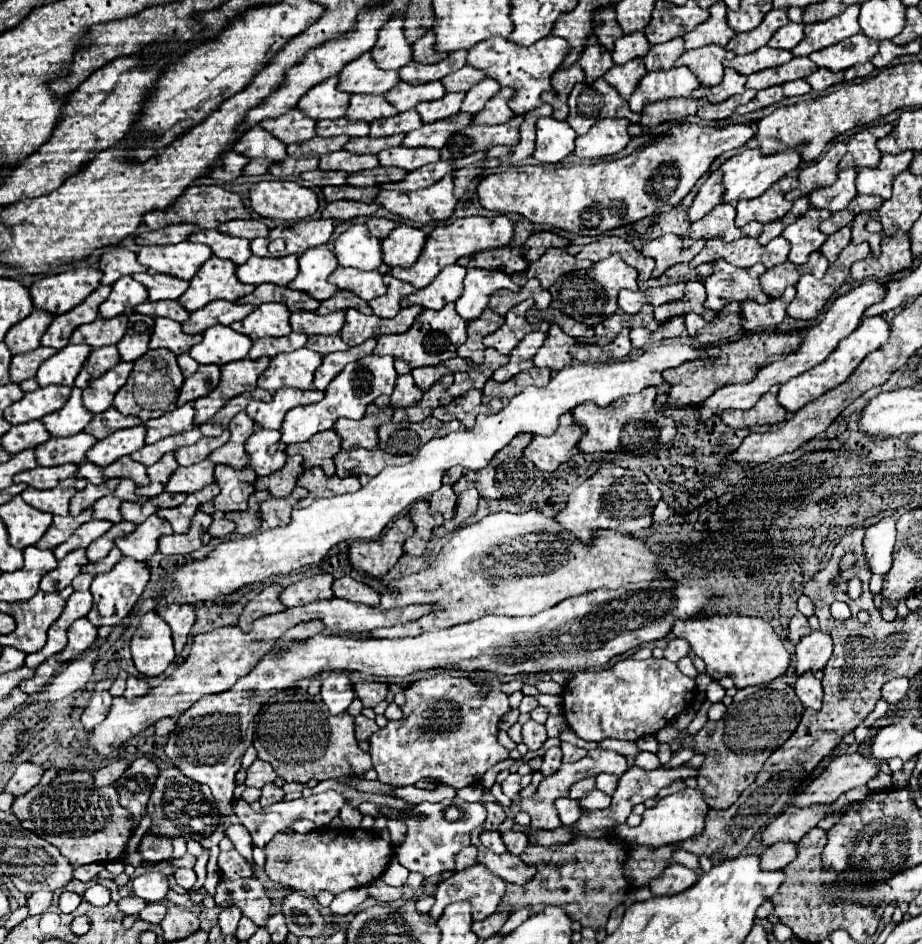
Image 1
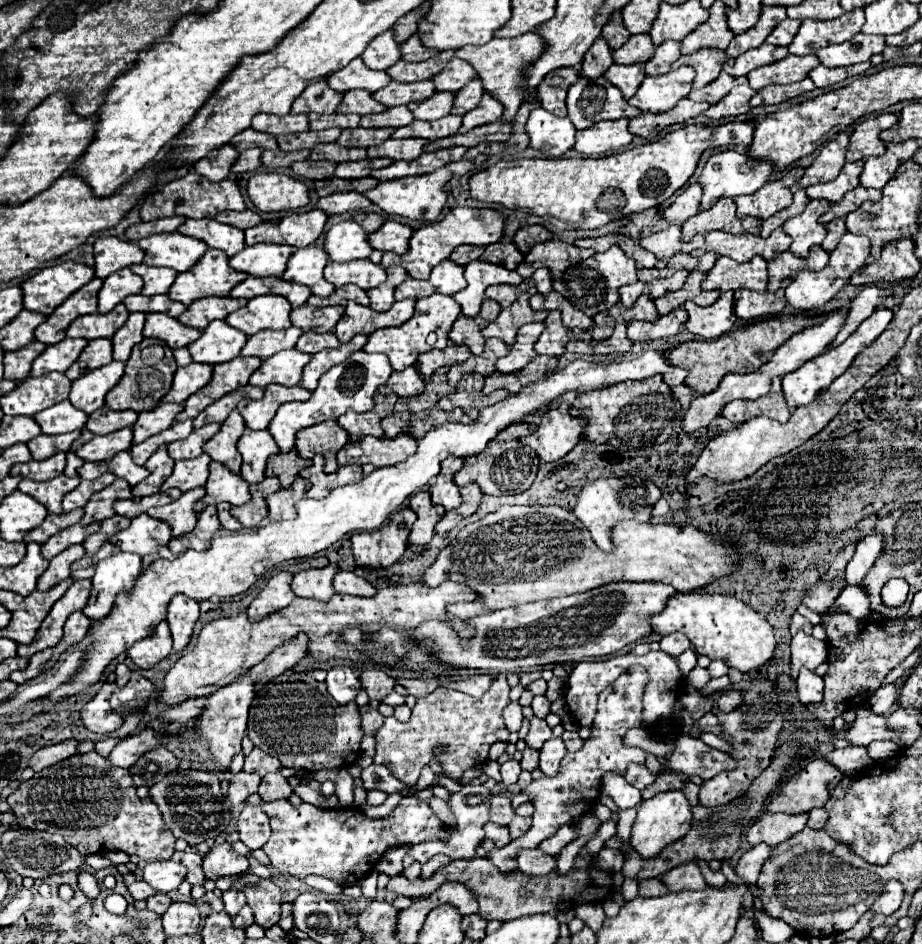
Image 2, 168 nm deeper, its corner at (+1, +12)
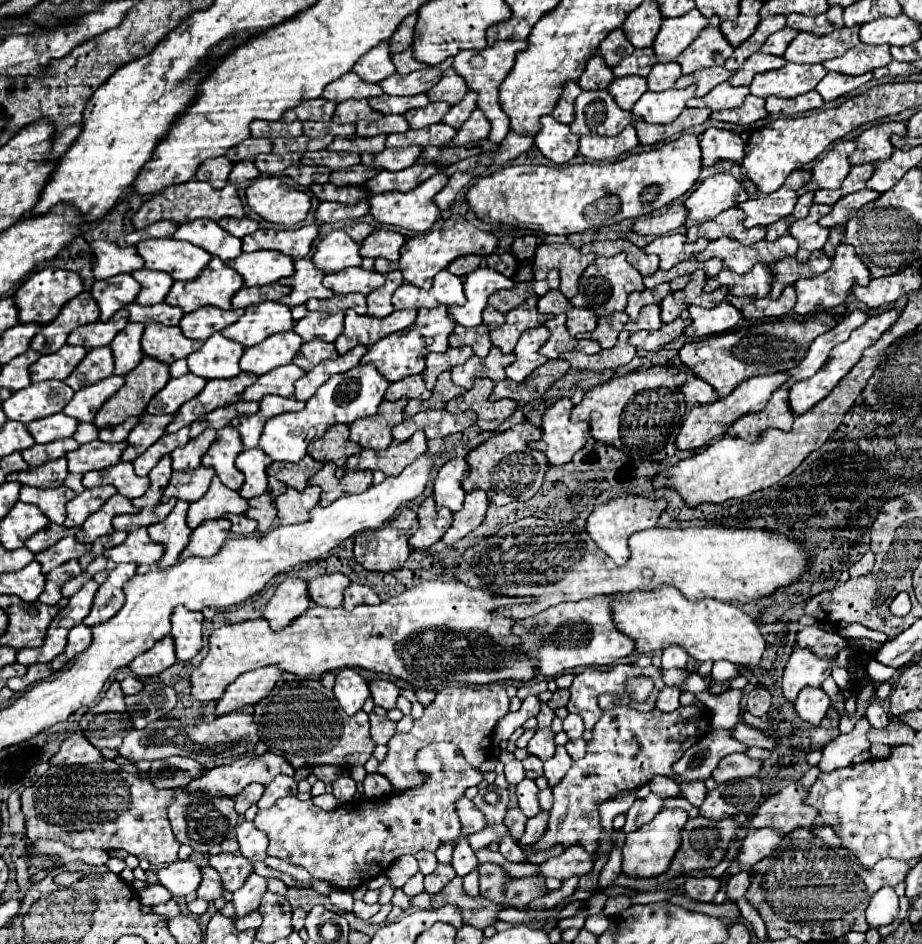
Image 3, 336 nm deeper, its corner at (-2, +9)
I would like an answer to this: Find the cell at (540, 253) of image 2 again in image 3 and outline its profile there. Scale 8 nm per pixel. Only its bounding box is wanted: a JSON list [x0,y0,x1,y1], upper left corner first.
[535,245,597,299]

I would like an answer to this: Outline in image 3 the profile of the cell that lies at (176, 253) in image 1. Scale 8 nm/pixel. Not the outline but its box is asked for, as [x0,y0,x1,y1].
[137,239,211,281]

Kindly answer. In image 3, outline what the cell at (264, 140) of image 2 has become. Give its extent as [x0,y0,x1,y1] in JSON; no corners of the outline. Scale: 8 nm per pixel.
[225,137,273,163]

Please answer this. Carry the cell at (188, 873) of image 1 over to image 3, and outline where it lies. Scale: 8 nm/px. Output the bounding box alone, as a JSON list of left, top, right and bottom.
[197,865,223,903]

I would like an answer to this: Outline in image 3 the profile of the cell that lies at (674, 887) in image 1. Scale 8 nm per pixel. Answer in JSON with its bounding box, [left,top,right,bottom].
[683,877,721,903]

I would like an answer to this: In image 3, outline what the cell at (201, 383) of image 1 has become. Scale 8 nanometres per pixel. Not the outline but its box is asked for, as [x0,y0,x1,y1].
[147,373,207,415]

